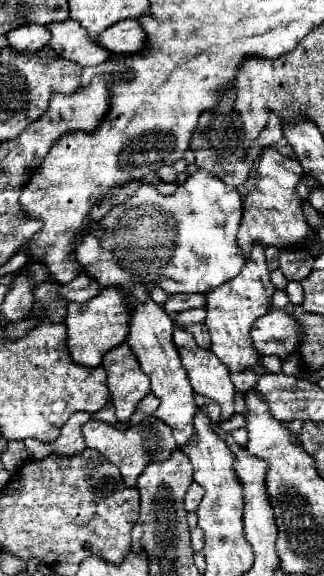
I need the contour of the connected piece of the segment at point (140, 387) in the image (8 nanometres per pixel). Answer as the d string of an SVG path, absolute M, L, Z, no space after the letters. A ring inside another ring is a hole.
M126 342L106 352L102 366L108 372L106 382L116 408L116 418L126 422L132 416L136 404L150 392L150 378L142 374L140 362Z

